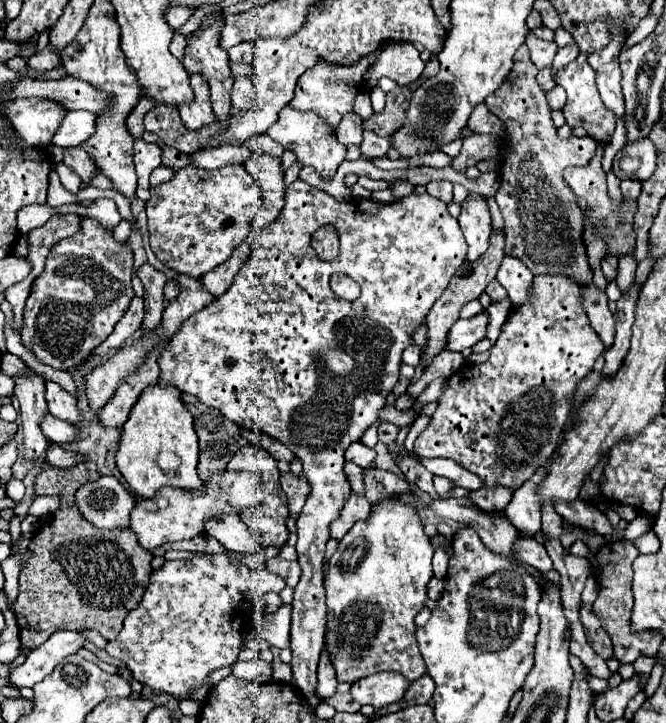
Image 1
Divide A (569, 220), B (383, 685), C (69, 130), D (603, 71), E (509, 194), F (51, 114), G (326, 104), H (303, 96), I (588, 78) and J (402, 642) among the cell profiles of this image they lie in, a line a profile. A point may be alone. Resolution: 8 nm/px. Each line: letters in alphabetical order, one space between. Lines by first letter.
A E
B
C
D
F
G H
I
J

